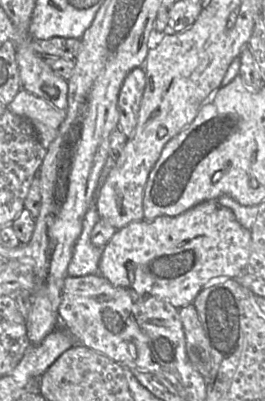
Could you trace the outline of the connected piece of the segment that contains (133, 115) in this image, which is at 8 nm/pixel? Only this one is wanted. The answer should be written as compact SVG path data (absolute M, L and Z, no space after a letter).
M135 68L128 73L121 86L118 96L118 125L127 138L135 131L145 85L144 71L142 68Z

